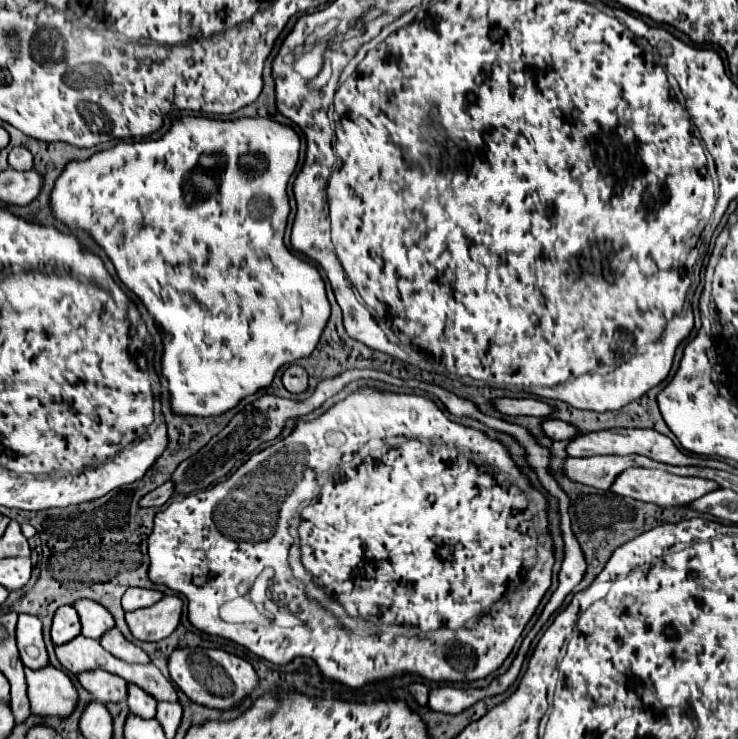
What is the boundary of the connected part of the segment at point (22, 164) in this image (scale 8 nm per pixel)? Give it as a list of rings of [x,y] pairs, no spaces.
[[[13,148],[7,160],[13,170],[31,170],[33,166],[33,156],[29,154],[27,148]]]

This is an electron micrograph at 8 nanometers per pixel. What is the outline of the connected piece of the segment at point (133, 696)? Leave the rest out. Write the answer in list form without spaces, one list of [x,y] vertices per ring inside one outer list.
[[[129,684],[129,710],[141,718],[151,718],[155,716],[155,708],[157,708],[157,700],[153,696],[149,696],[145,690],[137,688],[135,684]]]

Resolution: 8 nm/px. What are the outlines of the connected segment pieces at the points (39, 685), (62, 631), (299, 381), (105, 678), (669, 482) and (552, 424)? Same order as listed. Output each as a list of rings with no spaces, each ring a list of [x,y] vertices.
[[[47,666],[39,670],[25,668],[31,712],[37,716],[69,716],[77,704],[77,690],[67,674]]]
[[[63,606],[55,612],[53,624],[51,624],[51,640],[53,644],[65,644],[73,640],[81,632],[79,616],[73,606]]]
[[[289,366],[283,374],[283,386],[291,394],[303,394],[307,390],[307,372],[301,366]]]
[[[93,670],[93,672],[79,672],[77,674],[79,684],[99,702],[119,702],[127,694],[127,682],[111,672],[105,670]]]
[[[627,468],[617,476],[615,484],[609,488],[615,494],[621,496],[631,496],[641,502],[653,502],[657,506],[685,506],[701,496],[705,496],[711,490],[717,490],[719,486],[713,480],[703,480],[703,478],[687,478],[687,476],[675,476],[669,472],[661,470],[645,470],[645,468]]]
[[[545,418],[541,422],[541,432],[543,434],[553,434],[553,436],[577,436],[577,432],[573,432],[573,426],[569,426],[567,422],[561,422],[561,420],[555,420],[555,418]]]

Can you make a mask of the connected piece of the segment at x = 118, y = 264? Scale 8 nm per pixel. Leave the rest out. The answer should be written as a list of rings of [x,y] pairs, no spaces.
[[[179,116],[173,120],[169,132],[159,140],[145,142],[120,142],[117,146],[97,152],[87,160],[69,162],[61,176],[55,180],[55,186],[49,196],[53,216],[71,230],[83,230],[89,234],[97,246],[101,246],[107,258],[113,262],[121,282],[143,302],[145,310],[159,322],[159,328],[167,334],[163,338],[163,356],[161,356],[161,374],[169,384],[169,402],[171,410],[177,416],[195,416],[209,418],[221,416],[227,410],[235,408],[243,398],[257,394],[259,390],[271,386],[275,372],[287,362],[307,358],[313,348],[319,344],[321,332],[331,316],[331,304],[327,300],[325,282],[315,266],[293,256],[285,244],[285,226],[289,216],[289,196],[287,182],[295,172],[299,160],[299,134],[281,122],[269,118],[237,118],[237,120],[219,120],[207,116]]]

